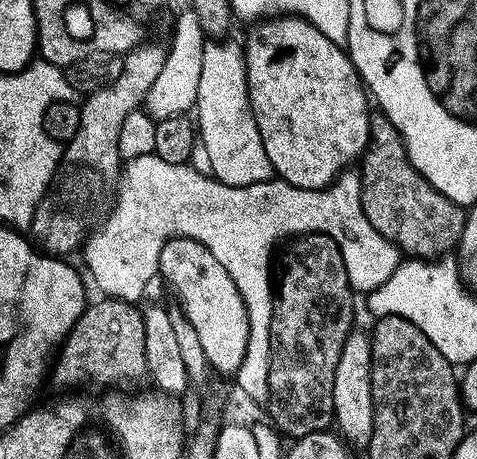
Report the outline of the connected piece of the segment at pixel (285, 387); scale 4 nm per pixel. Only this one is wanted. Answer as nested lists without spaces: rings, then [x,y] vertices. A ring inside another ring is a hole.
[[[302,234],[289,241],[283,249],[279,251],[278,269],[274,274],[276,283],[272,295],[270,320],[270,376],[266,409],[269,414],[267,417],[281,435],[288,437],[289,434],[289,439],[295,440],[302,436],[310,436],[310,432],[322,432],[333,425],[334,376],[343,345],[354,330],[352,325],[354,291],[352,282],[348,279],[346,264],[342,260],[342,252],[330,236]]]

